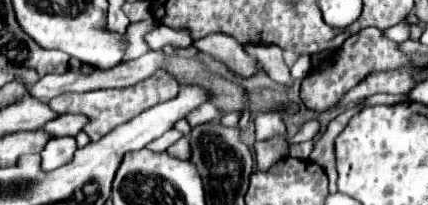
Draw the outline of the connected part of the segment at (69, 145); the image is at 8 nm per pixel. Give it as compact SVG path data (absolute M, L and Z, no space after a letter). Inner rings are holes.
M52 138L44 146L44 150L40 152L40 156L42 156L40 168L44 168L44 172L60 168L72 160L74 152L76 152L76 140L74 138Z

